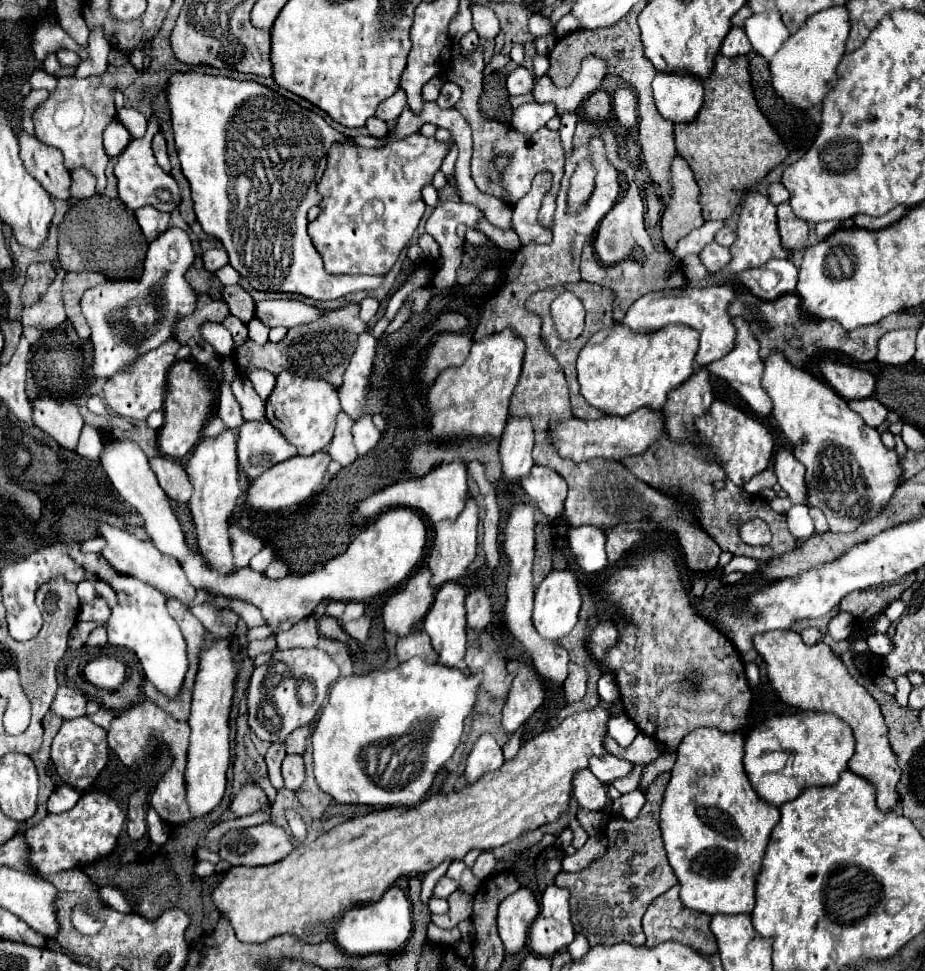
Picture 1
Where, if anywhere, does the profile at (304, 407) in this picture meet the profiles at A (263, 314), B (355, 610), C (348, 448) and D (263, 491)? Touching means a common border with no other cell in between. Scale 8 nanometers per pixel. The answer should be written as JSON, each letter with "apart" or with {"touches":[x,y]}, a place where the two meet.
{"A":"apart","B":"apart","C":{"touches":[334,430]},"D":{"touches":[311,454]}}

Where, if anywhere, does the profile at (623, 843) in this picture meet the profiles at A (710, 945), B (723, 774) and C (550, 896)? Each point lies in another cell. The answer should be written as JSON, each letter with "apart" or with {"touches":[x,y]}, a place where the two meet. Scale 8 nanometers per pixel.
{"A":{"touches":[646,910]},"B":{"touches":[661,831]},"C":{"touches":[569,904]}}

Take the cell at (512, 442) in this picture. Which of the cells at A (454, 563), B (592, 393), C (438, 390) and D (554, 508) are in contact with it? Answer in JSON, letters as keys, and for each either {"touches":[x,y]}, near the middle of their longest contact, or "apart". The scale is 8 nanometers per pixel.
{"A":"apart","B":"apart","C":{"touches":[504,427]},"D":{"touches":[528,473]}}

